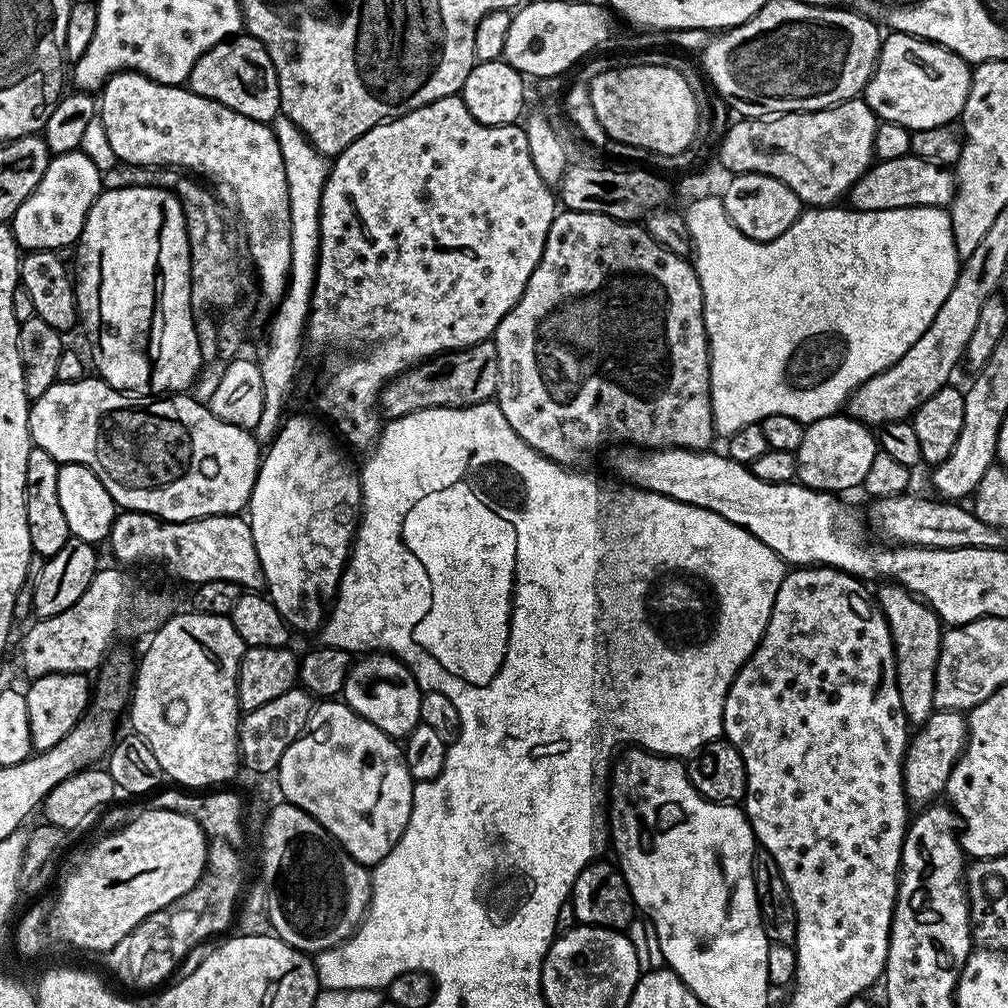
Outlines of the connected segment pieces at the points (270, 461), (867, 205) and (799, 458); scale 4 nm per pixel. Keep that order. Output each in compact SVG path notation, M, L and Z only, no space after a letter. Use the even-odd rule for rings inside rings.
M315 415L290 416L263 453L252 497L248 499L246 519L254 538L254 550L258 550L268 599L289 629L315 633L336 599L336 588L356 538L361 509L360 474L357 465L352 465L347 454L336 445L337 437Z
M911 154L902 158L876 160L871 168L854 182L846 197L847 207L858 212L874 210L898 210L899 208L948 208L956 193L956 177L953 169L934 162L926 162Z
M847 414L818 418L807 425L796 451L796 480L819 492L845 494L863 485L878 451L873 429Z

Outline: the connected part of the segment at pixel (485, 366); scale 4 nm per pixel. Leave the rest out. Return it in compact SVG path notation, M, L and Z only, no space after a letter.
M495 339L483 340L473 348L459 348L457 352L444 352L441 356L433 356L412 368L407 368L402 374L388 381L378 401L383 415L388 418L405 416L418 410L427 408L465 408L475 404L487 404L495 397L500 385L500 371L498 370L498 350Z

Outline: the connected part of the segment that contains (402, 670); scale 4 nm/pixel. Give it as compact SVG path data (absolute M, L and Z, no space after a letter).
M368 654L357 659L346 674L342 700L343 703L350 706L350 710L354 710L354 714L366 718L366 722L371 722L373 726L378 726L378 730L382 730L382 734L393 738L407 738L420 724L421 695L420 683L412 677L410 670L402 661L397 660L391 654Z

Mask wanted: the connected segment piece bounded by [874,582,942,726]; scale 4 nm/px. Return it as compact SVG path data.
M884 582L879 588L880 593L875 593L874 599L879 604L892 635L898 698L902 698L902 710L909 725L919 726L930 719L936 708L934 674L940 653L942 621L929 604L906 591L900 584Z

